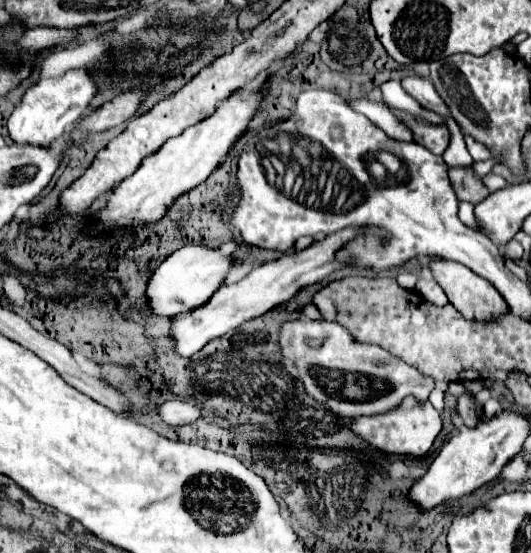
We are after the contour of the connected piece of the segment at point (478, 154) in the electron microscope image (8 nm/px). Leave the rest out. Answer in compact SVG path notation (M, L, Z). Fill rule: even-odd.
M465 135L465 141L473 161L485 161L485 159L491 159L491 153L487 147L483 147L481 143L475 141L471 136Z

